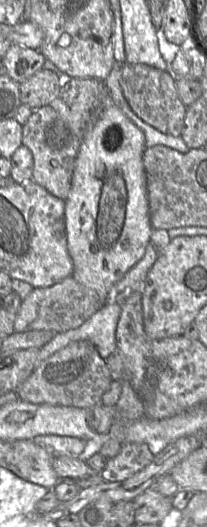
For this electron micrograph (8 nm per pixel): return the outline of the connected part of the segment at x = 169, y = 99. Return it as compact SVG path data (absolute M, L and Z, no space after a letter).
M126 62L122 64L120 86L128 106L137 117L161 133L181 136L187 107L179 98L172 72Z

